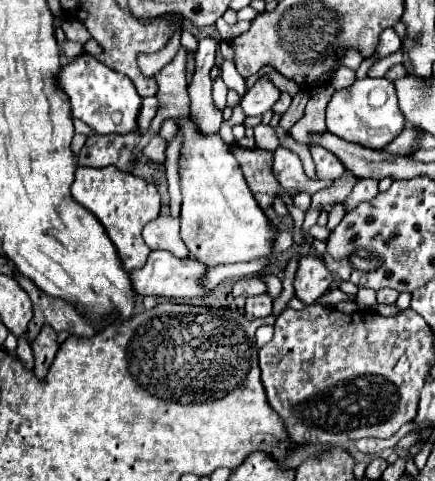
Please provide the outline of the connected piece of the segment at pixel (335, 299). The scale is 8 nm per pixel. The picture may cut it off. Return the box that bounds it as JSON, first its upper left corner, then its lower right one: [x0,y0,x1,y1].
[317,288,356,307]

